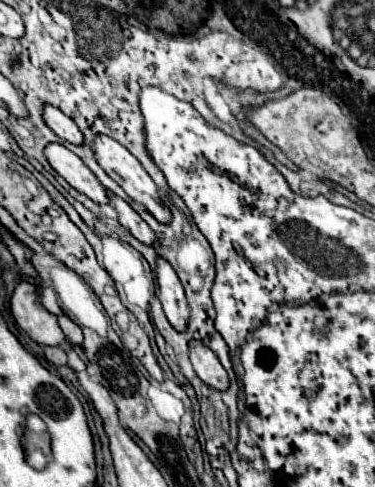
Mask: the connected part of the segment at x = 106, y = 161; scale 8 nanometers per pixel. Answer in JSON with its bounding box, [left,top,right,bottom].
[94,135,172,225]

